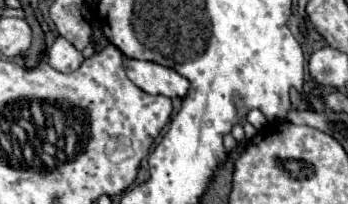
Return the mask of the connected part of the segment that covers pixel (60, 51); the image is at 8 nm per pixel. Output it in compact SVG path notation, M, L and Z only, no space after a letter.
M57 37L49 49L49 65L61 73L69 73L75 71L81 63L81 51L75 49L75 45L71 45L71 41L67 41L65 37Z

